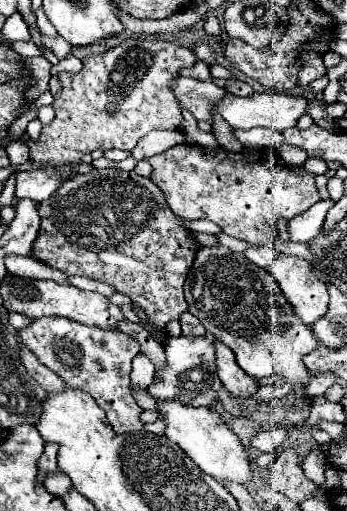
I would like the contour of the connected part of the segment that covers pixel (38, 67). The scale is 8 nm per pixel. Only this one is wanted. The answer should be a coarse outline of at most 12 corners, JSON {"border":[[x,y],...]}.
{"border":[[45,57],[25,59],[35,85],[25,91],[27,99],[49,89],[49,61]]}

